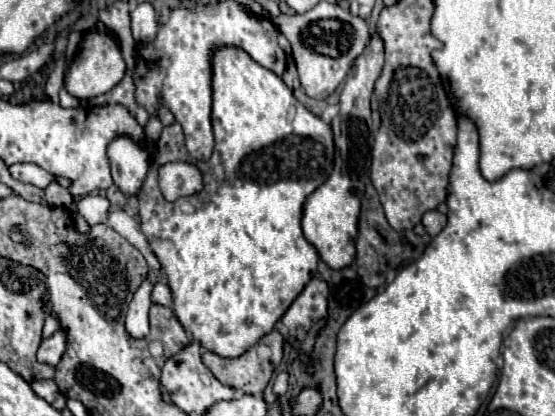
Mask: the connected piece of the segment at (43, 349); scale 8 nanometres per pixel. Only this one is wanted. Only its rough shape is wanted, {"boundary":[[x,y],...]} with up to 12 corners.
{"boundary":[[66,329],[44,339],[36,353],[38,361],[54,367],[68,343]]}

